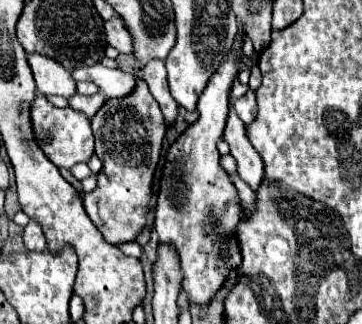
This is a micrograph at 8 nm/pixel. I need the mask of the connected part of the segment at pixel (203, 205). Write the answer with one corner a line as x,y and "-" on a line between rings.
239,29
235,47
227,55
227,61
219,65
201,93
197,101
199,119
187,127
175,143
169,145
157,191
153,223
157,241
159,245
169,245
177,251
183,269
181,291
187,295
189,303
201,307
211,303
211,299
227,281
229,273
237,271
243,261
237,239
237,225
243,219
243,207
237,187
219,163
221,155
217,151
217,141
223,137
227,121
229,91
241,67
243,35
245,29

